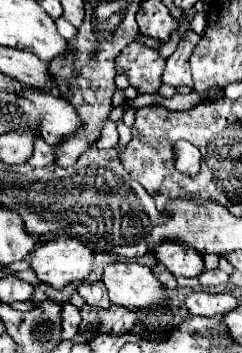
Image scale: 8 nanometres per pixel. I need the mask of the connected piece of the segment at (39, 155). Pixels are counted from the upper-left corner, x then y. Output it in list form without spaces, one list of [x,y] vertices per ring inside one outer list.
[[[38,139],[34,143],[34,155],[28,159],[28,163],[32,163],[34,167],[54,165],[56,163],[56,155],[52,155],[52,151],[56,151],[56,147],[44,143],[44,139]]]

